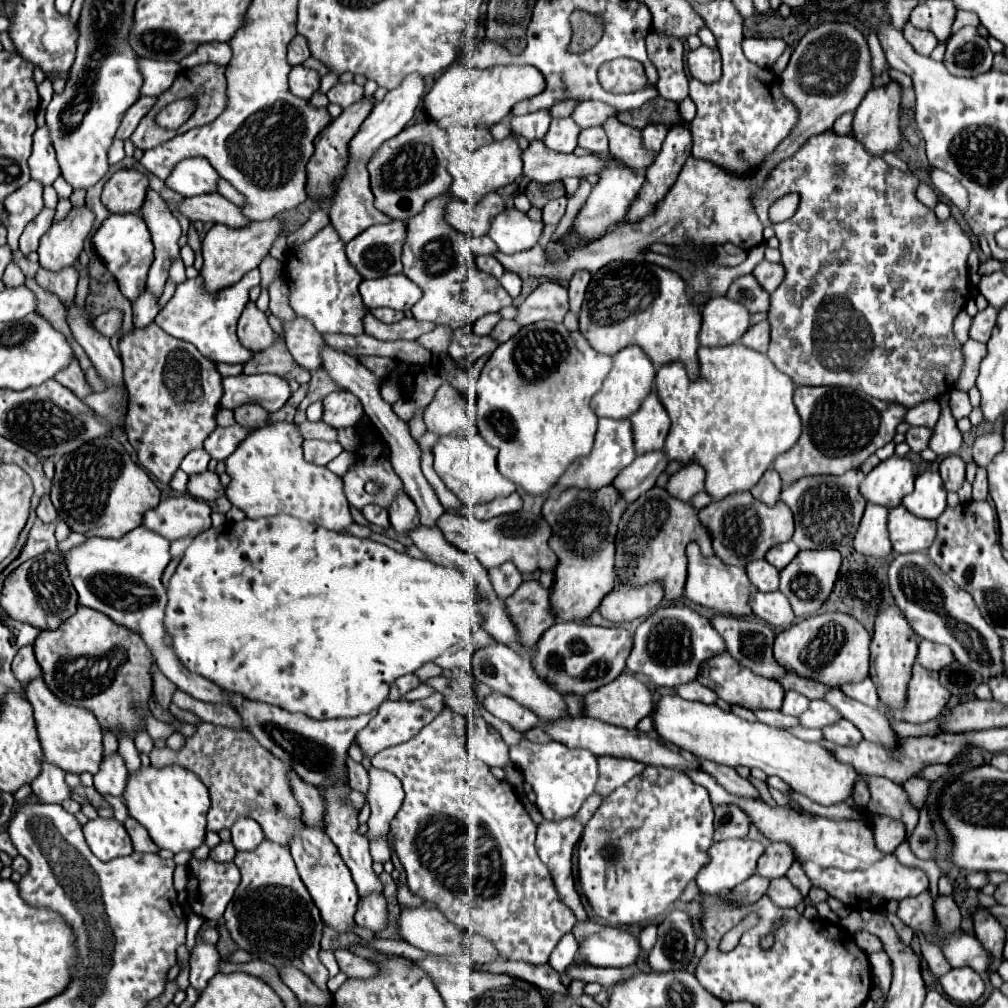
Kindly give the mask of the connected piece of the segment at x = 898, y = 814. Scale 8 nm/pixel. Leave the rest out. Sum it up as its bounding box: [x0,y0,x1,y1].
[864,777,918,833]

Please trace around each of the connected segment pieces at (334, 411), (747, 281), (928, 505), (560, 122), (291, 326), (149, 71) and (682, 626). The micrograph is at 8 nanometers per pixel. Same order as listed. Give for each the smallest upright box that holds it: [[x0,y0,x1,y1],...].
[[324,391,364,427],[726,273,770,313],[902,471,946,519],[544,117,580,153],[282,317,324,371],[140,59,180,95],[626,605,726,687]]

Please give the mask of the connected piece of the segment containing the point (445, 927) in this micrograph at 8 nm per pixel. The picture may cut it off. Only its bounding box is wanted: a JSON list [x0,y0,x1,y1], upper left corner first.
[398,909,462,955]

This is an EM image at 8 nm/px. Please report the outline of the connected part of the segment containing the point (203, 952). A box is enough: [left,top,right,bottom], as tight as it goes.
[190,939,222,991]

